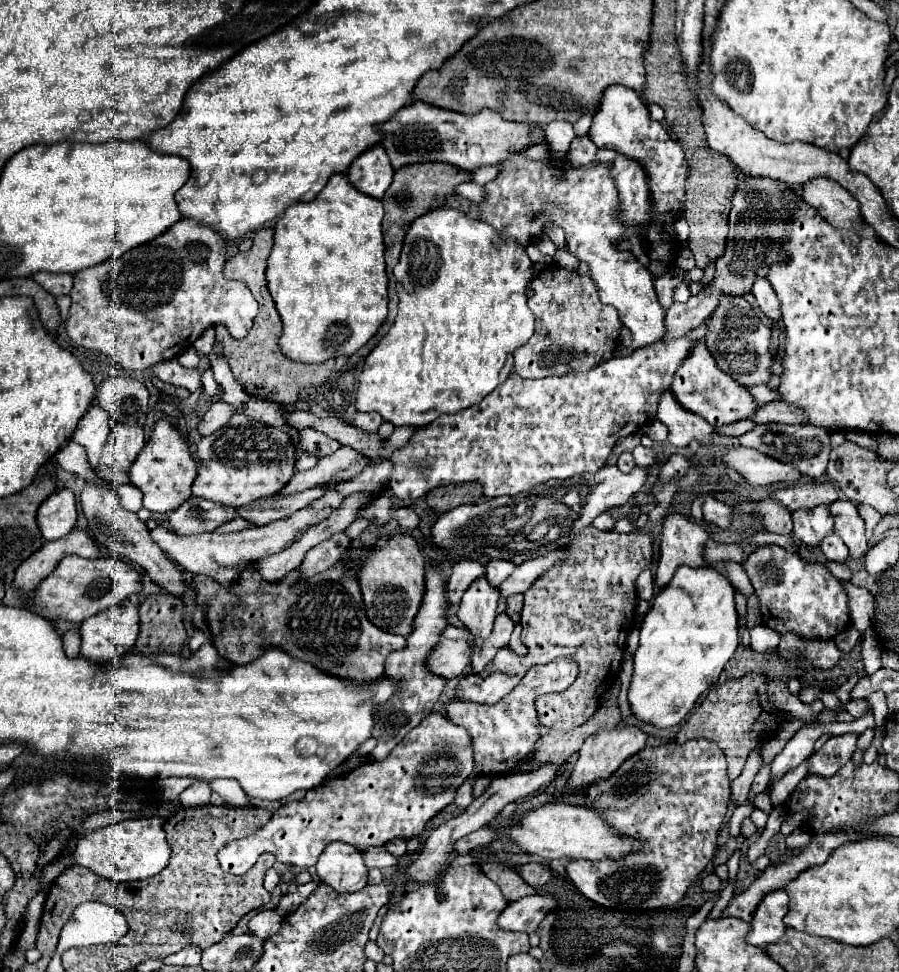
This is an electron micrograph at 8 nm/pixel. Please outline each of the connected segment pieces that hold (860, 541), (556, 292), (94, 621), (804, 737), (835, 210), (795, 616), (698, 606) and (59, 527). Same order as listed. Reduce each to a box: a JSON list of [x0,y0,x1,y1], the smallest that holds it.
[[828,500,868,558],[514,268,622,378],[80,600,138,664],[772,722,828,778],[800,176,862,226],[742,544,850,638],[628,566,738,728],[36,488,76,540]]

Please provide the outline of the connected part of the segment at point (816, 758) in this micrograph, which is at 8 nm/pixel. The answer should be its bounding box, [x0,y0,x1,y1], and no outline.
[810,734,860,776]

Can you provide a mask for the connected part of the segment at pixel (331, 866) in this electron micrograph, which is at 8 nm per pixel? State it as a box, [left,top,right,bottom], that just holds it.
[316,842,368,892]

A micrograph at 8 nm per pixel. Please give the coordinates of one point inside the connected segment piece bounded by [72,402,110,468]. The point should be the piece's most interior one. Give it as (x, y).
(92, 431)

